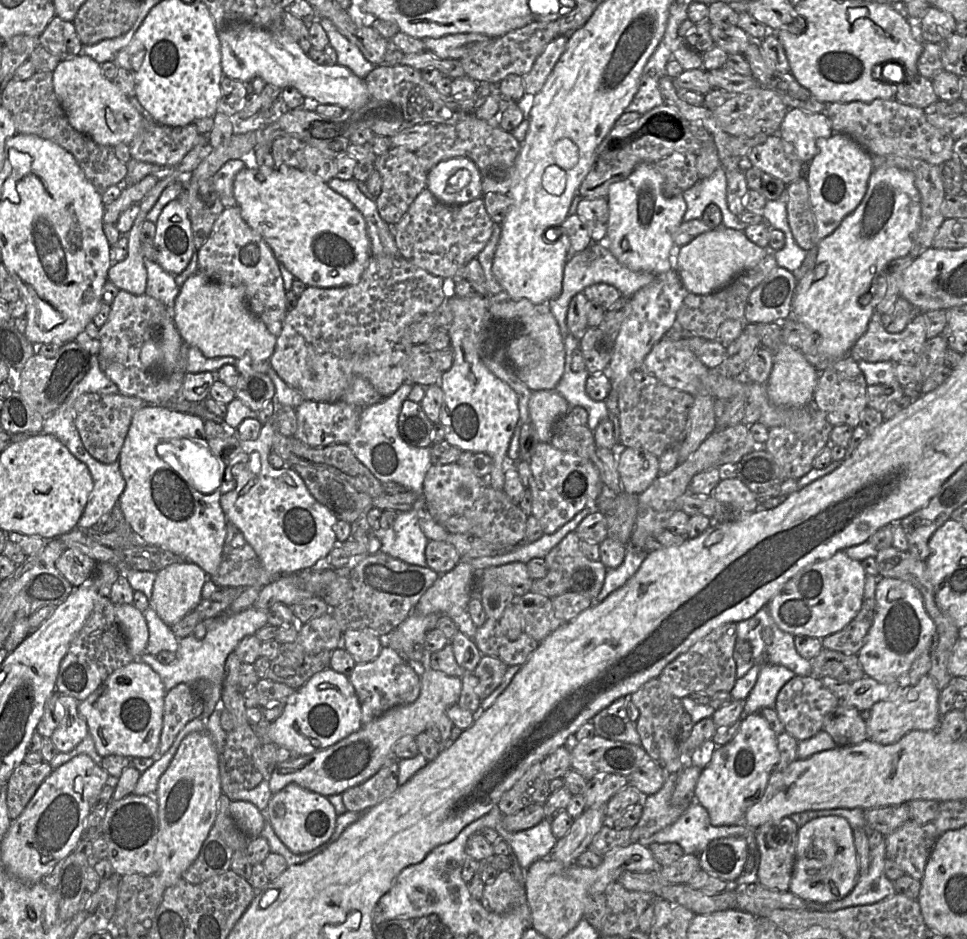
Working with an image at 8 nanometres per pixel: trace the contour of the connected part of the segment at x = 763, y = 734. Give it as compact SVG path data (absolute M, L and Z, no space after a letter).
M759 713L742 719L731 741L714 750L695 787L695 801L709 813L713 826L744 825L746 811L763 796L768 780L780 760L777 734Z

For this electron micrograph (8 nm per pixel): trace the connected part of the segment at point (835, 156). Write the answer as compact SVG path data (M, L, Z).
M834 132L828 138L819 138L816 144L818 153L808 163L806 173L810 203L816 222L815 246L807 251L800 268L793 271L797 282L812 268L816 260L819 242L832 234L843 219L860 204L875 168L875 157L846 134Z

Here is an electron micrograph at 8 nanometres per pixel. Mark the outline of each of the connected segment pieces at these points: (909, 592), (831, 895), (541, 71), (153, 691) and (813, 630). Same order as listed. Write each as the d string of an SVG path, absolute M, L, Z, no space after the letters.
M879 578L875 599L874 619L857 657L867 677L880 683L898 684L906 677L914 660L930 650L936 626L925 609L921 593L908 582Z
M839 816L819 817L798 830L796 857L789 890L794 895L816 904L827 904L847 896L860 876L853 829Z
M559 36L546 45L535 60L531 70L523 76L526 94L537 94L565 51L568 36Z
M134 659L112 672L93 693L78 704L78 712L87 722L98 754L103 758L109 755L122 755L129 758L152 757L159 746L165 694L166 690L160 676L140 659Z
M844 550L830 558L810 564L789 579L768 602L776 625L793 636L823 639L849 624L858 614L867 574L861 561L848 557Z

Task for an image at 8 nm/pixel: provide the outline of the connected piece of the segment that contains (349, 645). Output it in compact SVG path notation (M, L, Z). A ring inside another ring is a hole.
M368 627L347 630L342 633L341 646L352 655L356 663L367 663L379 655L383 637Z

